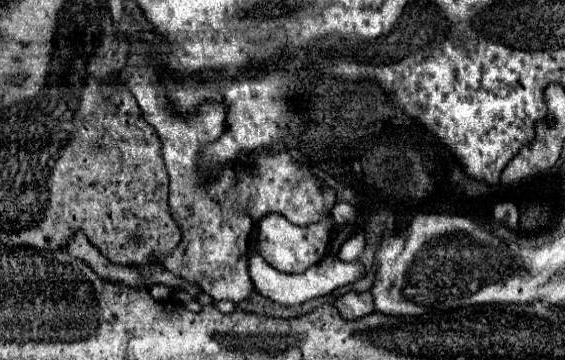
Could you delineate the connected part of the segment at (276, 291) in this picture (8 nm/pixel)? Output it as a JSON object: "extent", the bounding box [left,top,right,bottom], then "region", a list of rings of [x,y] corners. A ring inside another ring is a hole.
{"extent":[248,254,362,306],"region":[[[254,254],[248,260],[248,272],[250,272],[250,278],[252,278],[258,294],[262,294],[264,298],[270,298],[272,302],[276,302],[280,306],[300,306],[300,304],[304,304],[308,300],[314,300],[314,298],[324,296],[324,294],[330,294],[336,288],[358,280],[360,274],[362,274],[362,266],[358,262],[344,264],[338,258],[322,258],[318,264],[310,266],[306,272],[284,274],[284,272],[276,270],[274,266],[270,266],[260,254]]]}

